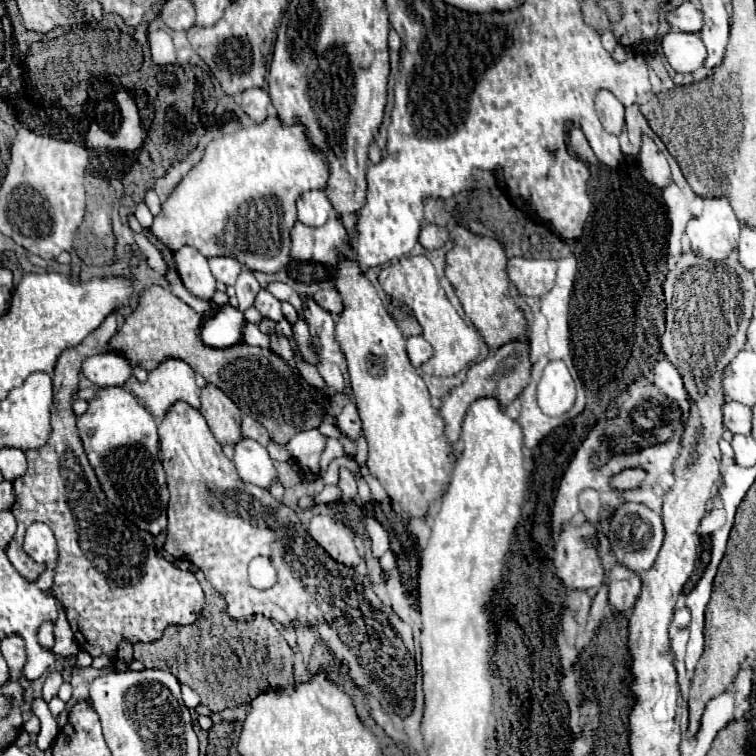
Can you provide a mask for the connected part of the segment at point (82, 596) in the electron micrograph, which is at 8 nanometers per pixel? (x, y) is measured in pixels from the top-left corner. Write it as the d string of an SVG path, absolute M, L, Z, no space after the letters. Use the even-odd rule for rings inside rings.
M113 310L93 334L81 344L63 350L57 358L53 372L51 436L45 446L25 452L29 468L13 482L17 500L11 512L17 520L17 532L7 550L17 572L27 582L35 582L45 566L39 566L25 554L25 530L33 522L45 522L53 530L59 548L59 568L49 594L65 608L79 648L93 658L115 654L123 638L131 644L151 642L161 638L169 624L193 624L205 604L197 578L191 572L175 568L165 558L159 558L155 554L153 536L127 522L107 500L77 434L77 416L71 412L71 400L77 392L81 364L85 358L107 350L109 340L117 332L117 318L119 314Z

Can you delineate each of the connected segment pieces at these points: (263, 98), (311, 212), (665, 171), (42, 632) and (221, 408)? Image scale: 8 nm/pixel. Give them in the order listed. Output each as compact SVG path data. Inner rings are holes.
M251 88L251 90L247 90L247 92L241 94L239 104L241 104L241 108L245 110L245 114L251 120L263 122L269 116L271 98L269 98L267 90L263 90L263 88Z
M309 190L297 202L299 220L307 226L323 226L333 212L333 206L325 194L325 190Z
M643 134L641 138L641 152L637 154L637 162L639 162L639 170L643 174L643 178L659 188L665 188L671 180L671 170L669 164L663 156L663 152L657 148L657 144Z
M45 622L41 628L39 628L39 642L47 648L53 646L55 638L53 638L53 624L51 622Z
M207 384L201 390L201 414L205 416L219 444L237 444L241 436L241 410L217 386Z

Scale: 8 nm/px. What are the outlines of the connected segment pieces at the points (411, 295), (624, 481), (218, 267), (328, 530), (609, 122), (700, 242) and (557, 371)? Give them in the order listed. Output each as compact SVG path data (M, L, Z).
M409 256L401 258L397 264L389 264L387 270L379 274L379 284L385 290L385 294L411 306L413 314L423 326L423 338L433 346L435 354L429 362L421 366L423 372L435 376L455 376L459 374L459 370L463 370L469 362L473 362L479 356L481 336L475 334L469 324L465 324L465 320L447 300L439 276L435 274L435 268L427 256Z
M635 468L635 470L623 470L621 474L617 474L615 478L613 478L613 486L615 488L619 488L619 490L631 490L631 488L635 488L635 486L639 486L639 482L645 478L645 472L643 470L639 470L639 468Z
M229 256L209 258L209 266L211 266L211 272L213 272L215 280L225 282L227 286L235 284L235 278L237 278L237 274L239 274L241 268L243 268L235 258L229 258Z
M327 514L313 516L307 532L335 562L349 568L357 568L361 564L361 556L355 546L355 534L343 524L333 522Z
M599 90L595 96L595 110L599 114L599 120L603 128L611 134L619 134L625 118L623 118L623 104L609 92L609 90Z
M707 198L701 218L687 226L695 254L705 260L725 260L739 242L739 226L721 226L721 198Z
M551 360L537 386L539 408L547 416L561 416L571 410L575 402L575 384L563 360Z

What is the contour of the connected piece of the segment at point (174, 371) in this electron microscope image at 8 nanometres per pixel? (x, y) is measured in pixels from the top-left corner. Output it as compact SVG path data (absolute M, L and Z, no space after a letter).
M167 358L165 362L161 362L161 366L151 370L145 384L127 380L125 388L143 398L149 412L159 420L177 400L185 400L193 408L199 408L199 388L195 384L195 372L187 362L177 358Z

